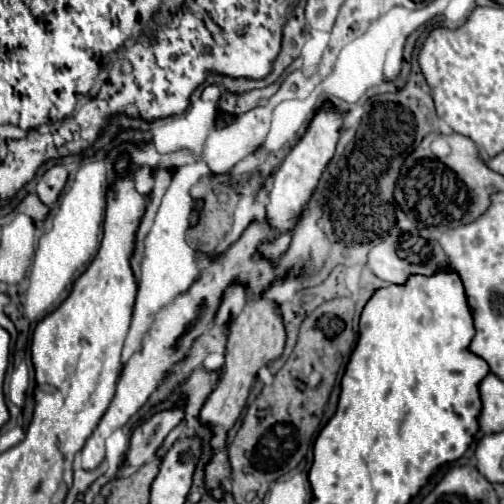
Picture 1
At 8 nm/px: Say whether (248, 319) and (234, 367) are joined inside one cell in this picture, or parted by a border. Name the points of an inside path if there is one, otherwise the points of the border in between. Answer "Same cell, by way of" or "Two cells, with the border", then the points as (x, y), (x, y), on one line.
Same cell, by way of (243, 345)

